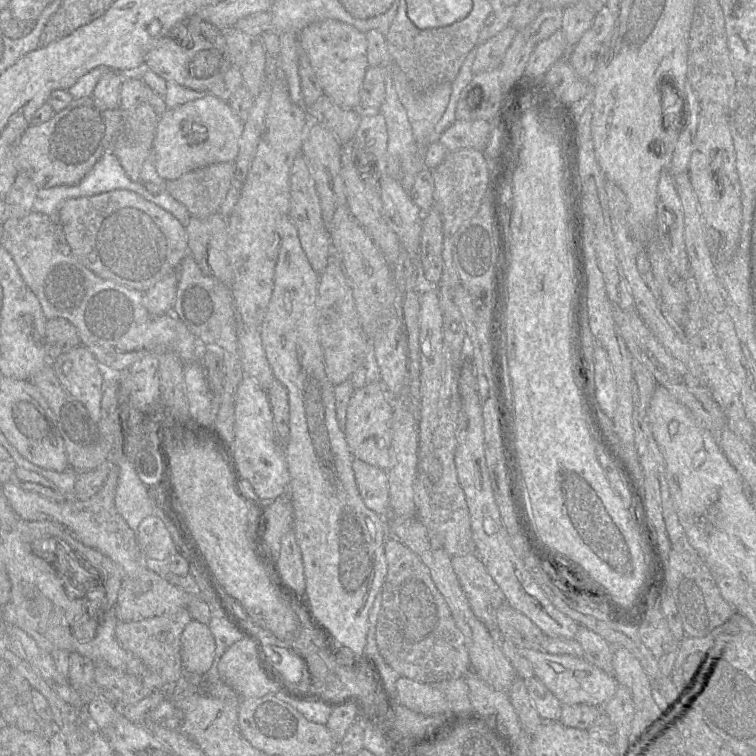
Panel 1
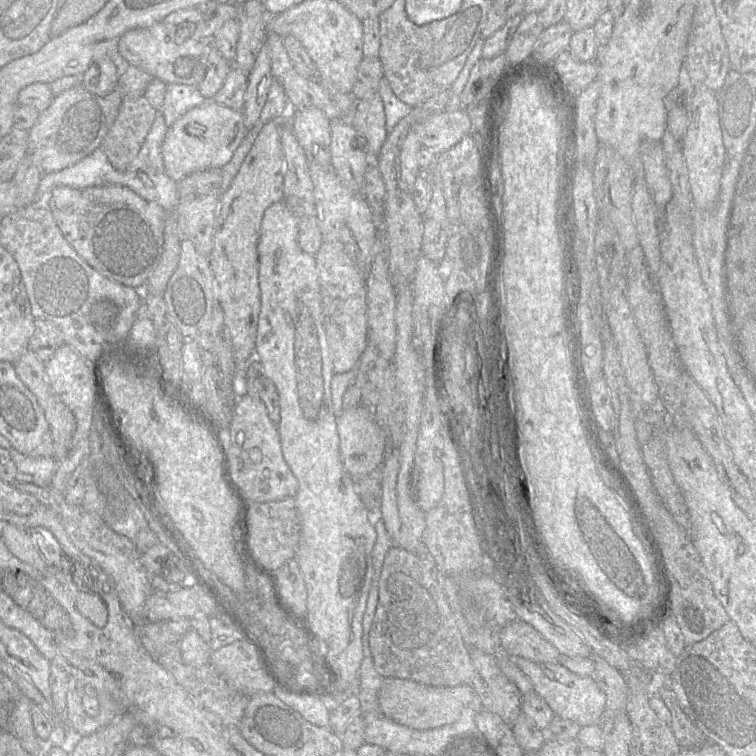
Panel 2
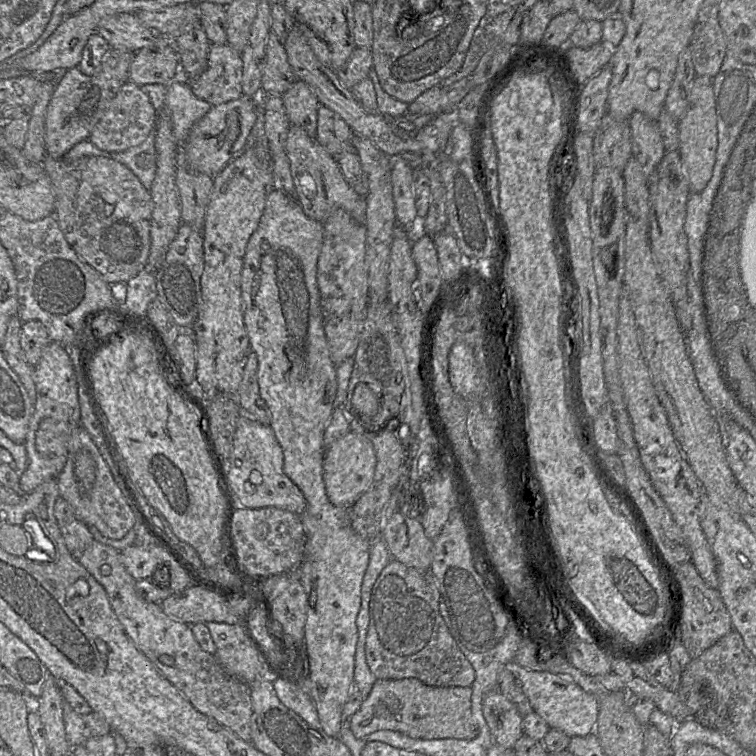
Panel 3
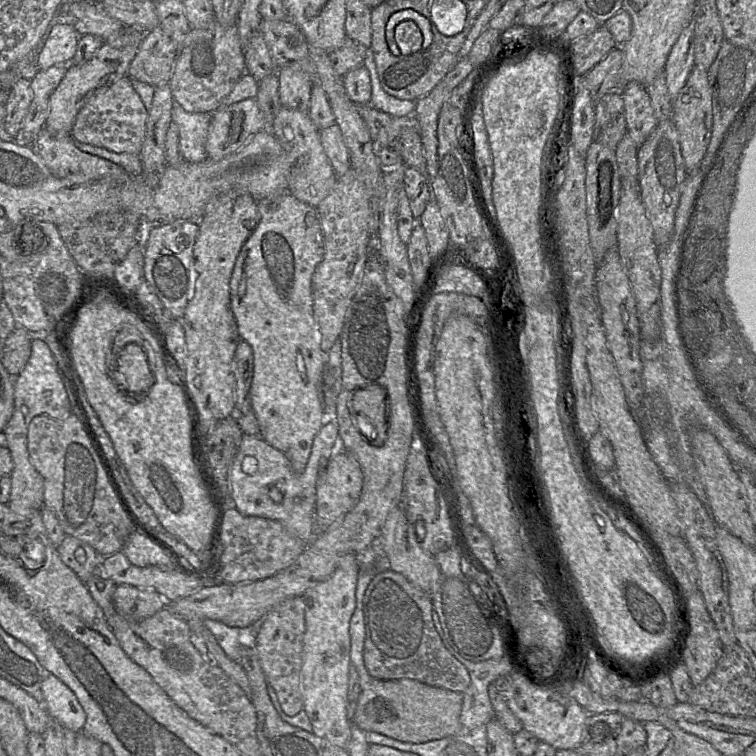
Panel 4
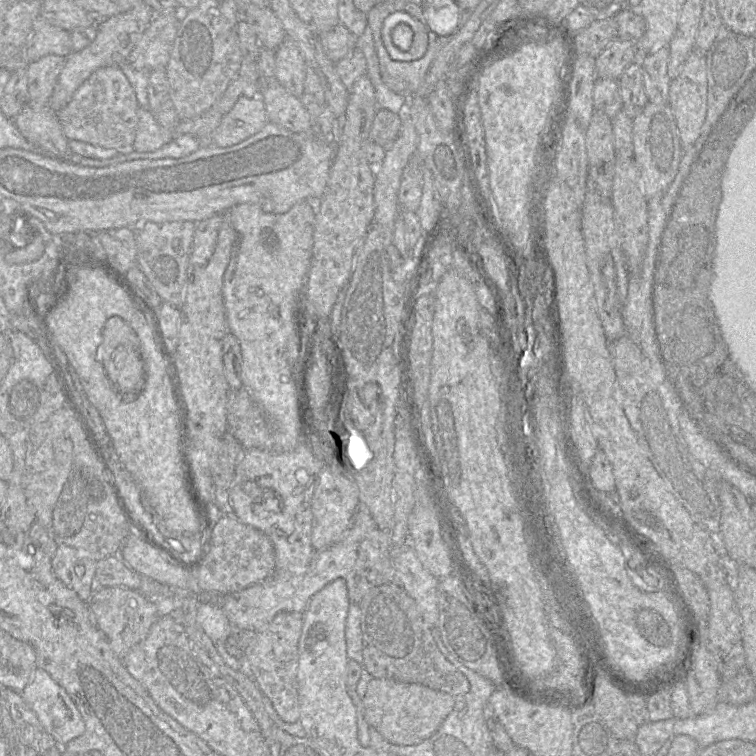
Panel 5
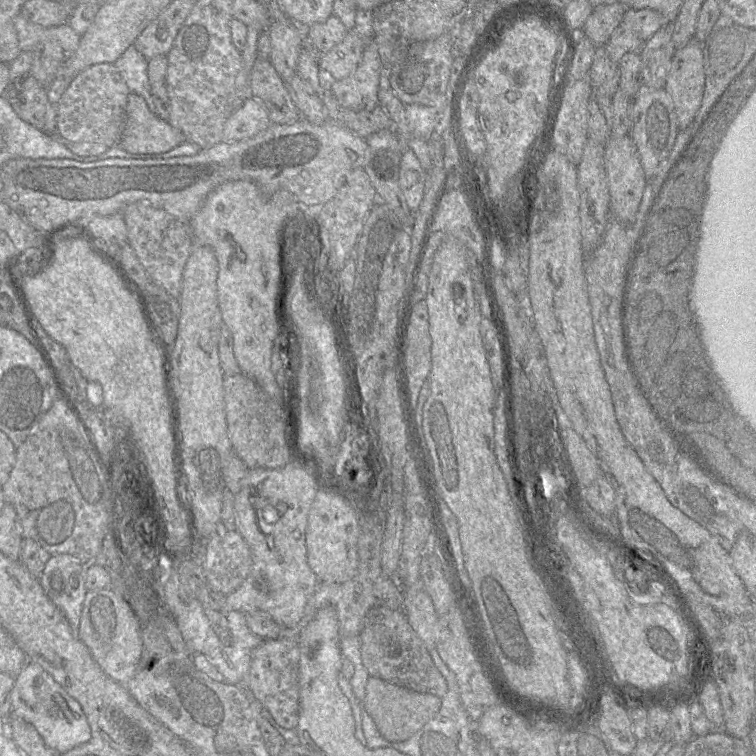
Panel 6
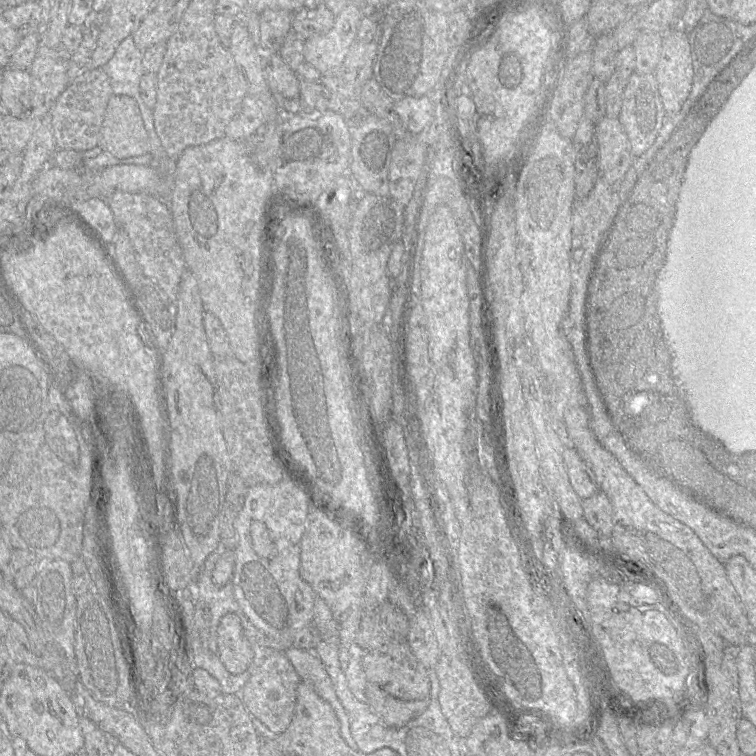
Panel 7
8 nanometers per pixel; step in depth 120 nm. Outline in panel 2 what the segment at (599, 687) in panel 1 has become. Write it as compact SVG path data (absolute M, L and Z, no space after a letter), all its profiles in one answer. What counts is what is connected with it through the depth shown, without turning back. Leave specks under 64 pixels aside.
M510 656L510 660L529 678L533 690L547 702L555 716L572 720L581 727L600 724L605 711L606 697L593 677L577 675L562 663L535 662L517 656Z

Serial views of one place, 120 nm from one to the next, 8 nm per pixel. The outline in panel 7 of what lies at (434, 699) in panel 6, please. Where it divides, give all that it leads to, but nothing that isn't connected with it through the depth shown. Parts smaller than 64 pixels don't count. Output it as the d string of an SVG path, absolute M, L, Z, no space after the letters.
M377 684L366 685L368 704L381 722L391 728L400 728L424 712L429 700L404 701L384 692Z

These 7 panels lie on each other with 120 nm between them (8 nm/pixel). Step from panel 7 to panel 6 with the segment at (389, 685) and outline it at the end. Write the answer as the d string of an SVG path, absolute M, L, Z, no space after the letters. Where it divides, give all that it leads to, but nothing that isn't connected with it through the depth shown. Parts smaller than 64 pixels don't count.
M386 606L372 607L368 610L364 627L359 634L362 663L369 676L419 692L429 693L442 698L447 692L447 682L435 666L431 655L420 638L408 623L402 609L393 610Z

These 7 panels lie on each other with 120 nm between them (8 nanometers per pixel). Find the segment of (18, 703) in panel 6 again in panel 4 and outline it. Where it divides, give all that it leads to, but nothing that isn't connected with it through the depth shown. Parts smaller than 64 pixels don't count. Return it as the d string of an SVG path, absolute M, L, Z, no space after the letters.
M53 674L46 677L41 685L42 704L50 717L64 728L82 731L86 713L73 691Z

